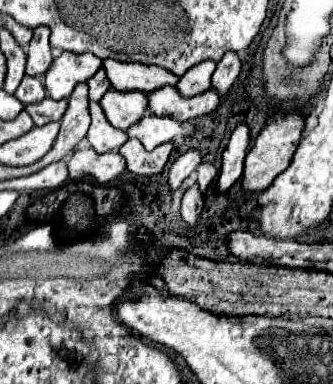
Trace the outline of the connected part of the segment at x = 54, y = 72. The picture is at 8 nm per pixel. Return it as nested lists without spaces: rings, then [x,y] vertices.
[[[64,51],[58,59],[52,61],[50,69],[44,75],[44,87],[48,97],[64,99],[70,97],[78,83],[88,81],[94,71],[102,67],[102,59],[92,53],[68,53]]]

